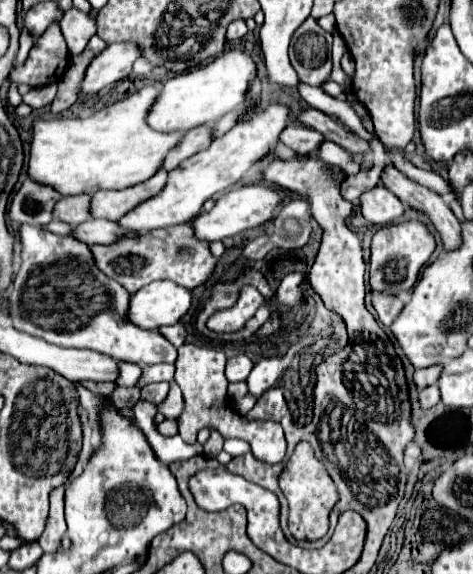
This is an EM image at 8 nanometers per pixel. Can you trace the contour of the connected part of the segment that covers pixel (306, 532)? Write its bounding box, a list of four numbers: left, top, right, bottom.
[280,443,338,539]

